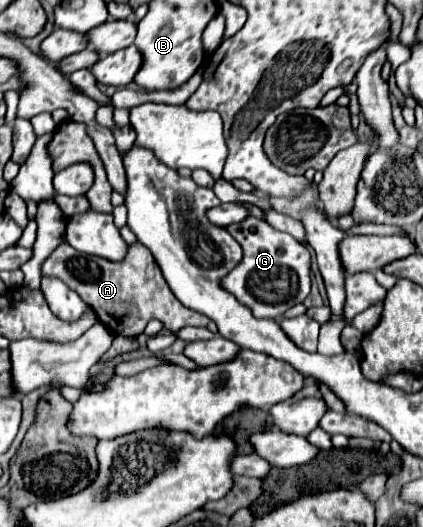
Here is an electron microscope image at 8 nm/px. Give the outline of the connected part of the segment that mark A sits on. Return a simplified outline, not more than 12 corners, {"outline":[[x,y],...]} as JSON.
{"outline":[[61,242],[43,274],[61,278],[117,334],[169,332],[209,318],[175,298],[141,242],[123,262]]}

